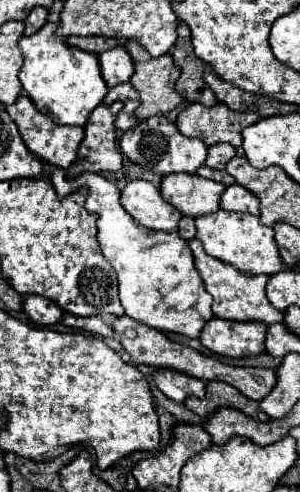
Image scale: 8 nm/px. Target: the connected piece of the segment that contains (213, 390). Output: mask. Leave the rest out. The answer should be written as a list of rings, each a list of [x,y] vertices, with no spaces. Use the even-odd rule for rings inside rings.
[[[208,381],[204,399],[188,397],[184,401],[184,405],[190,411],[198,413],[200,417],[208,417],[218,407],[234,407],[234,409],[242,411],[244,415],[248,415],[248,417],[256,417],[256,413],[258,413],[258,421],[268,421],[270,419],[260,409],[260,403],[256,403],[256,401],[252,401],[248,397],[242,397],[242,393],[238,393],[236,387],[232,387],[232,385],[224,383],[224,381]]]

